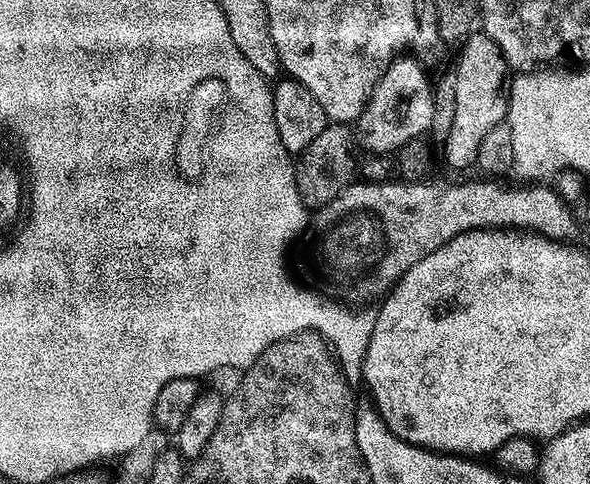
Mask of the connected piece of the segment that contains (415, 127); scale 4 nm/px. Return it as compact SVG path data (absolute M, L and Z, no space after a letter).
M405 55L389 62L388 69L377 81L369 102L355 122L359 141L366 145L373 155L393 155L411 139L428 134L431 123L433 88L431 77L425 74L420 60Z

